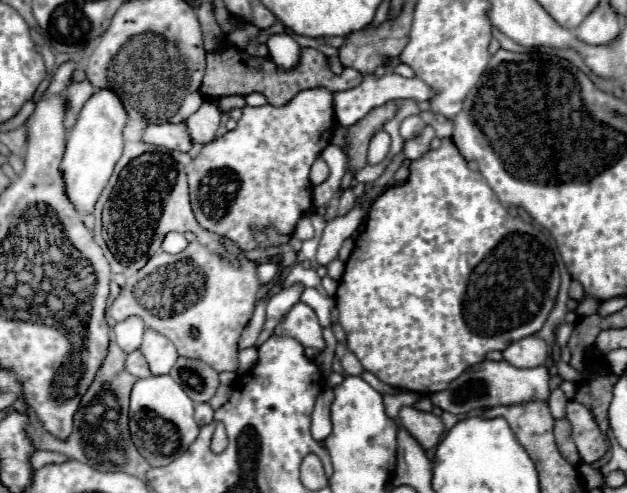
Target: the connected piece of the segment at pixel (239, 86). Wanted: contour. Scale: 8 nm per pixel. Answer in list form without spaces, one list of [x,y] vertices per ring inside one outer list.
[[[222,38],[222,48],[220,50],[214,50],[214,52],[208,52],[208,58],[206,58],[208,66],[206,66],[206,76],[202,80],[202,86],[200,86],[200,94],[206,98],[206,100],[216,100],[216,98],[222,98],[222,96],[232,96],[232,94],[240,94],[240,96],[248,96],[252,92],[260,92],[268,98],[268,102],[272,106],[282,106],[286,102],[290,102],[300,90],[306,90],[306,88],[316,88],[316,86],[322,86],[322,88],[328,88],[332,92],[338,92],[338,90],[348,90],[348,88],[354,88],[362,82],[362,74],[354,68],[344,68],[342,74],[334,74],[326,62],[326,56],[314,48],[300,48],[300,60],[294,68],[290,70],[284,70],[284,68],[278,68],[270,56],[266,58],[254,58],[250,56],[246,50],[240,50],[232,44],[226,42],[226,38]]]

